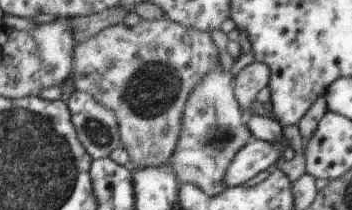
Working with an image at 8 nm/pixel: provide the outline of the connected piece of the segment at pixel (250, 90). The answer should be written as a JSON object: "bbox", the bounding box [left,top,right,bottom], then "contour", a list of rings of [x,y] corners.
{"bbox":[234,62,270,118],"contour":[[[253,62],[244,67],[234,81],[234,94],[245,118],[252,115],[251,103],[257,94],[268,85],[270,80],[270,67],[263,62]]]}

